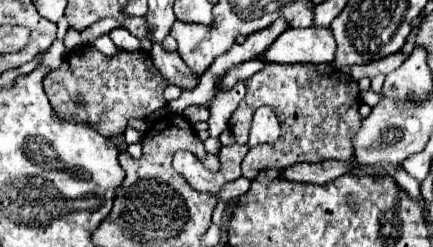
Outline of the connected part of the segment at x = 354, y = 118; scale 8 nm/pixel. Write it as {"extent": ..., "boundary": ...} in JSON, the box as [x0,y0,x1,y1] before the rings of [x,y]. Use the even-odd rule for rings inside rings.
{"extent":[230,64,362,180],"boundary":[[[266,64],[260,72],[246,80],[246,96],[230,118],[230,130],[238,144],[248,142],[250,122],[260,106],[270,106],[280,122],[284,142],[252,146],[242,162],[242,176],[254,180],[264,168],[290,168],[298,162],[324,162],[324,160],[350,160],[352,136],[362,124],[358,112],[360,96],[358,82],[344,72],[318,74],[314,64]]]}

